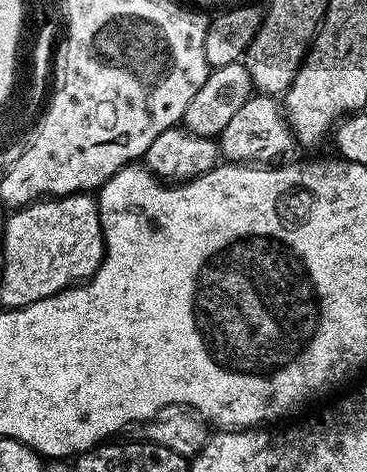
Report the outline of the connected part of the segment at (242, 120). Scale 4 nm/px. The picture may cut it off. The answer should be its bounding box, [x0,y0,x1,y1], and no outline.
[219,92,299,164]

